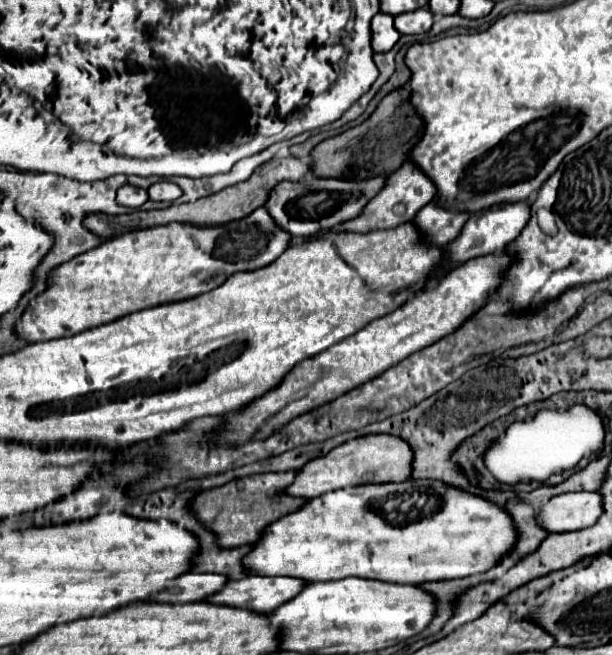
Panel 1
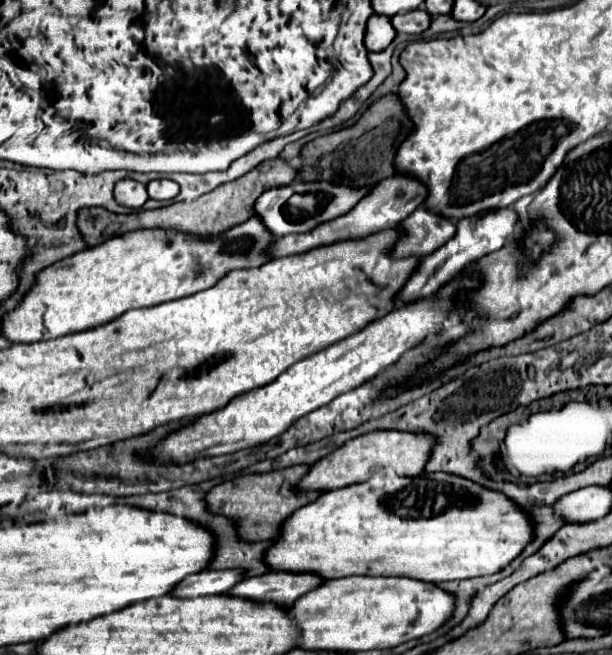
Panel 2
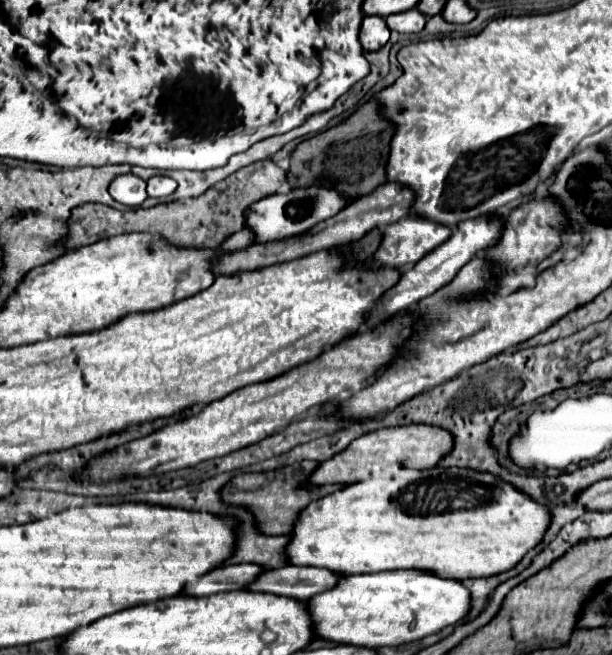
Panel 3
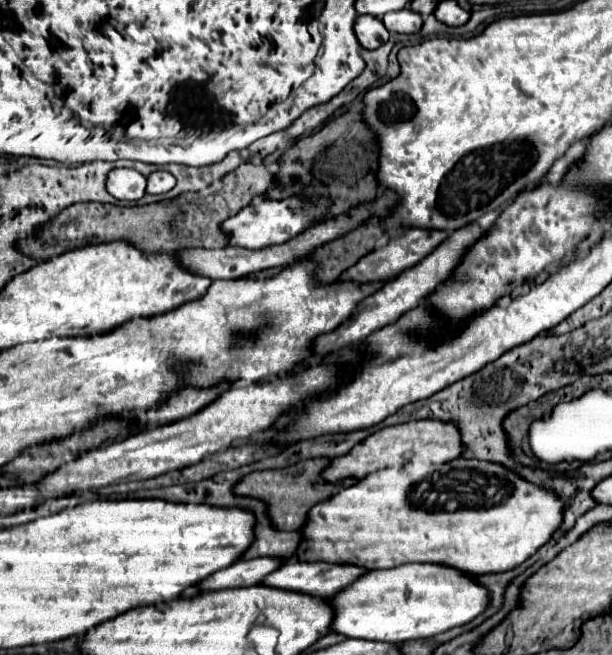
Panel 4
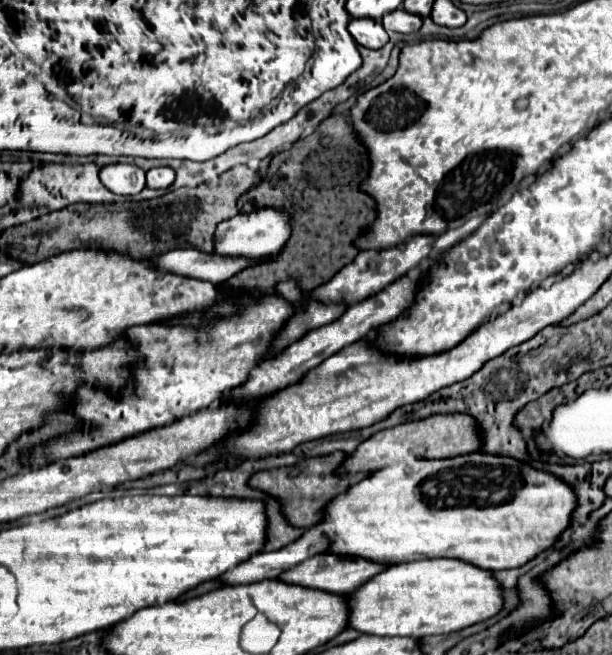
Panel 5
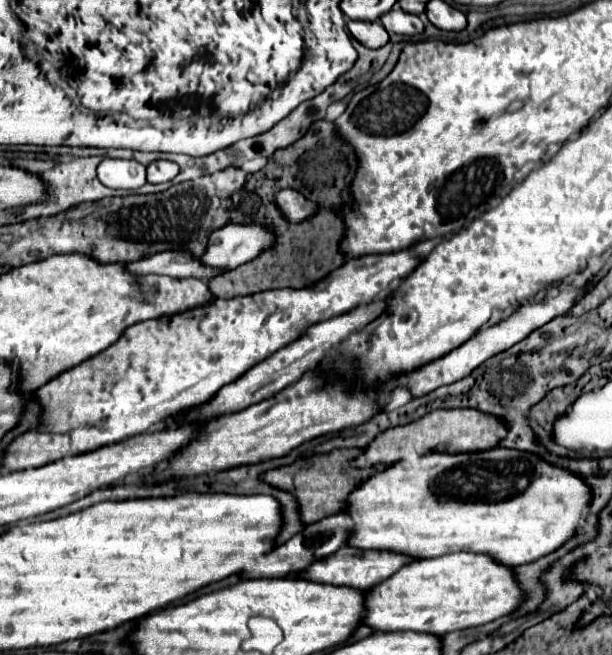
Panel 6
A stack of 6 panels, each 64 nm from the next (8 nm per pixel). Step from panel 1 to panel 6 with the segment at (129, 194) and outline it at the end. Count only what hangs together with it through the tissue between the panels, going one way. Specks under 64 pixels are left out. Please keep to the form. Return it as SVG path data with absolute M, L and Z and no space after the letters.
M108 160L98 166L98 178L114 190L136 190L146 184L146 168L136 160Z

